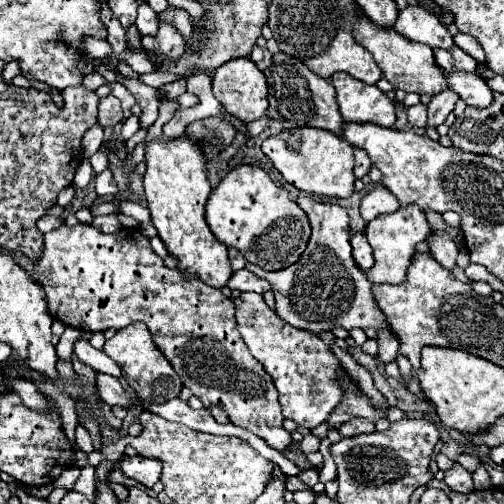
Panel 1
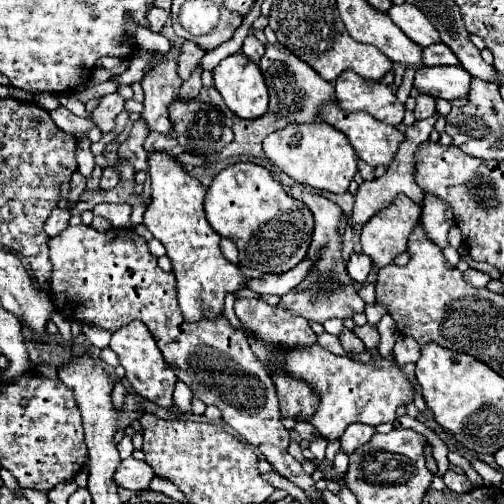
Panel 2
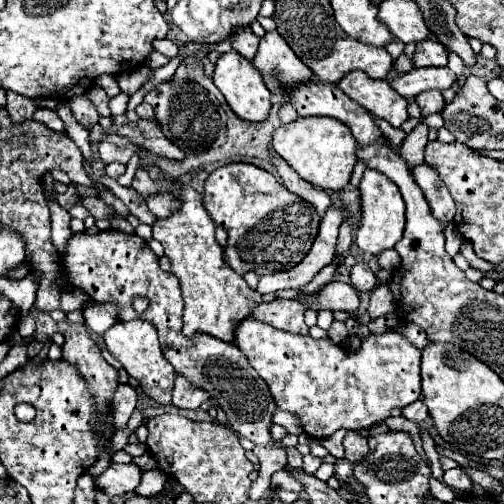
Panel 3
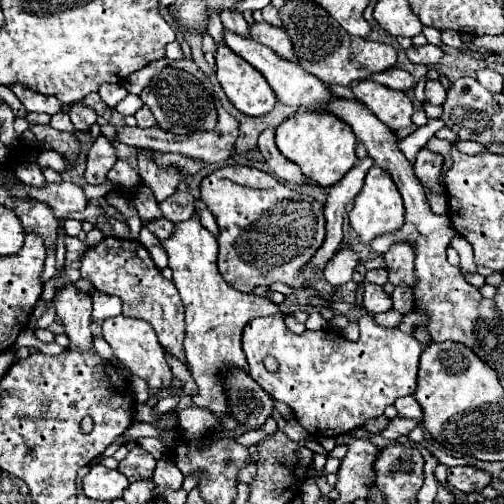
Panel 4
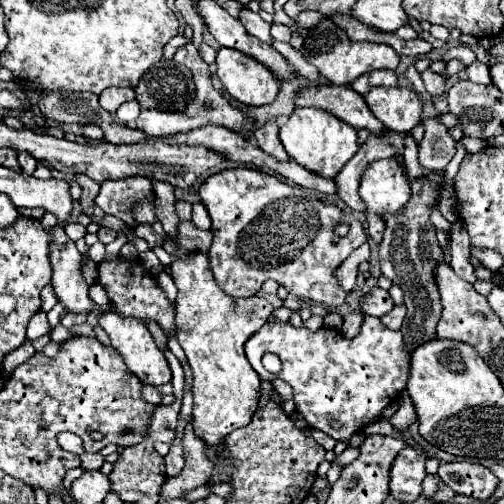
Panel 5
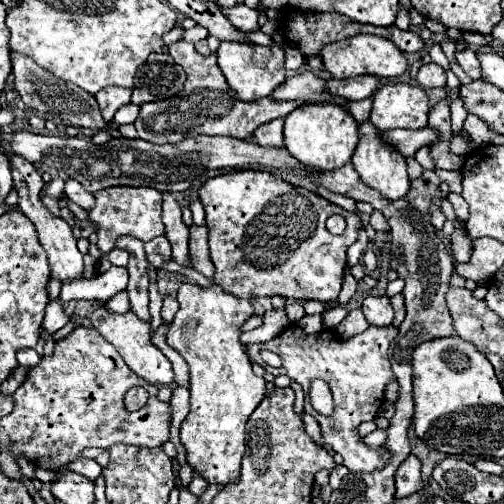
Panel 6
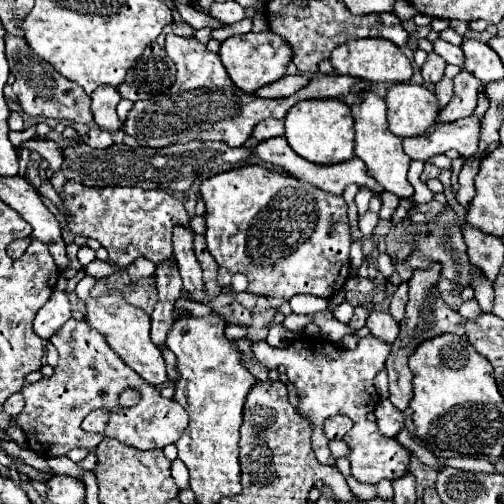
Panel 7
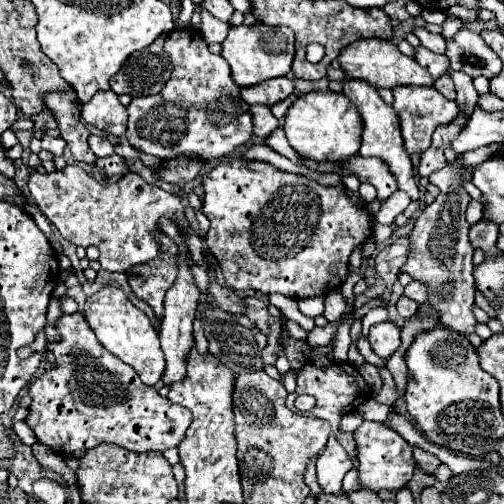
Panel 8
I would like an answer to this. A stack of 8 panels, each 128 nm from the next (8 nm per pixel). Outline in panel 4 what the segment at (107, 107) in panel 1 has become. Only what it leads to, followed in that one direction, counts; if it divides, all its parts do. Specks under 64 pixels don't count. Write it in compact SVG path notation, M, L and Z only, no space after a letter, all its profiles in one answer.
M128 94L128 96L126 96L126 98L116 106L116 110L118 110L122 116L134 116L134 114L138 112L140 106L144 106L142 100L140 100L140 96Z

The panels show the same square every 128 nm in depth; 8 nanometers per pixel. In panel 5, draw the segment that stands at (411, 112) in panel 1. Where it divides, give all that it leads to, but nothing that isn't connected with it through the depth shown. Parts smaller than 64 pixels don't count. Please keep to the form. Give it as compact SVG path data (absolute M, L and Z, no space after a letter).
M426 68L420 76L422 76L424 86L426 86L426 92L428 92L430 96L440 96L440 94L444 94L444 90L446 90L446 78L444 78L442 74L436 74L436 72L432 72L430 68Z

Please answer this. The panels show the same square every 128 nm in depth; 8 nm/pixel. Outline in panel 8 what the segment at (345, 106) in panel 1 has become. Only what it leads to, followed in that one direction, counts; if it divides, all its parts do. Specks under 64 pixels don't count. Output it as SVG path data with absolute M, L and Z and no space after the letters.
M396 86L392 92L394 92L394 110L400 116L402 136L404 136L408 154L412 154L412 152L422 154L424 150L428 150L434 128L448 124L458 116L456 102L444 98L432 86Z

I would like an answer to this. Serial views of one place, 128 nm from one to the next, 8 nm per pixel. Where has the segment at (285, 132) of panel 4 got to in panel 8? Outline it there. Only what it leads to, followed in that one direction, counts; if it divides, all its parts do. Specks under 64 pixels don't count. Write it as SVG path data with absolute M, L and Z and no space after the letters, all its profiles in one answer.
M308 92L300 94L286 112L284 124L290 146L308 158L322 160L348 160L360 150L362 120L356 106L342 92Z

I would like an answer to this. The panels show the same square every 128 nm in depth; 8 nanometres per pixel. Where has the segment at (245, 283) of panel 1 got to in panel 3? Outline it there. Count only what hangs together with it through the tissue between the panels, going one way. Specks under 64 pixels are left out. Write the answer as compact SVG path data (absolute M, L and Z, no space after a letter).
M332 204L322 218L320 232L316 236L316 242L314 242L312 250L308 252L308 256L292 270L262 276L260 284L258 284L258 292L268 294L268 292L286 290L286 288L296 290L300 286L306 286L324 266L328 266L332 262L334 246L336 246L336 238L338 238L338 228L342 222L344 222L342 212Z

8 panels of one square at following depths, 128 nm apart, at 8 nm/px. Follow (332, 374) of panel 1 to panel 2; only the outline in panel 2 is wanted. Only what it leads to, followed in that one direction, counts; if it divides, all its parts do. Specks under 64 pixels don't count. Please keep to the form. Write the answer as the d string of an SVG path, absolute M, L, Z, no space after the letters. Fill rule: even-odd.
M236 298L234 310L244 328L258 334L266 342L284 346L316 344L316 334L312 332L308 320L288 312L286 308L270 306L256 298ZM276 372L276 376L272 376L272 380L278 390L282 416L288 416L288 418L312 416L318 402L308 384L304 384L302 380L292 380L290 376L280 374L280 372Z

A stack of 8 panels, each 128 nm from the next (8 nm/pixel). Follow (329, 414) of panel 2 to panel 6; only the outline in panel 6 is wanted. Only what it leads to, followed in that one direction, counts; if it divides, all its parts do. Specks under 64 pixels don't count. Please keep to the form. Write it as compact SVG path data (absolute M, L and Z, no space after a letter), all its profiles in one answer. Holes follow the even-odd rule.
M292 326L284 334L272 338L266 344L250 344L248 352L258 364L264 366L266 372L286 374L290 380L296 380L302 386L304 396L306 396L304 410L320 422L322 438L318 444L322 444L322 446L330 444L332 450L344 458L344 466L350 472L364 472L364 474L376 472L390 460L390 452L386 446L376 446L376 448L366 446L362 442L362 438L356 434L356 428L362 422L376 418L378 408L384 402L384 386L386 386L386 382L394 380L394 374L392 374L392 368L388 362L388 346L396 338L398 330L394 326L386 326L386 328L370 326L362 334L350 338L348 342L342 342L340 338L336 338L332 334L334 332L330 332L330 330L322 330L320 334L304 334L298 326ZM262 350L276 352L282 358L282 368L274 370L274 368L266 366L266 362L260 356ZM312 378L322 378L330 384L330 390L334 396L332 416L322 416L312 408L310 398L308 398Z

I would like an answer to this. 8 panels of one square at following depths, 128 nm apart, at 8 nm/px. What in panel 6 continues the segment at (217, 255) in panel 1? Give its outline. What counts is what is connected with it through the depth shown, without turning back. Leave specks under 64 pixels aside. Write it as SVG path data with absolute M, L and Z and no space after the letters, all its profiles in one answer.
M182 284L178 290L178 302L180 310L166 332L166 342L188 362L190 368L190 412L180 428L180 442L186 450L186 462L192 466L192 472L200 474L210 484L234 484L240 478L240 460L244 456L244 426L266 392L266 380L252 372L252 364L238 340L242 334L240 328L254 314L254 308L250 300L226 294L216 284L210 288Z

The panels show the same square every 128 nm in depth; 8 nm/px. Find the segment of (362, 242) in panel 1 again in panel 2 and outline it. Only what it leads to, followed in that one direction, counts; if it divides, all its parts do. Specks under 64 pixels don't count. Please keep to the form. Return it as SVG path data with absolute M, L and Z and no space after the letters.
M352 254L350 262L346 266L348 274L352 276L352 280L360 282L360 284L366 282L366 276L368 276L370 268L372 268L372 260L368 256L364 256L364 254Z

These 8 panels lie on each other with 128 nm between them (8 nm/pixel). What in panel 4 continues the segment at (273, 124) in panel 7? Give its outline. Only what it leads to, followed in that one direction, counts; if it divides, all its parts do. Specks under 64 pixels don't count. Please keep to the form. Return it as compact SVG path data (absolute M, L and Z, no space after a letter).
M266 128L258 138L258 150L262 152L266 164L270 166L270 172L274 172L278 178L294 184L304 184L304 174L300 168L290 162L274 144L274 128Z

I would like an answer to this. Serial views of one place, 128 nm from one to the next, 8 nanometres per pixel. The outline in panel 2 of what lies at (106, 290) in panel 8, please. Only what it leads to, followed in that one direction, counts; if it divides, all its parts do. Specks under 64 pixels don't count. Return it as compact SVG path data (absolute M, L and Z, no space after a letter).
M136 320L130 322L128 326L122 326L120 330L112 332L110 338L110 350L116 352L120 364L126 368L126 380L132 384L132 388L146 400L150 402L172 402L172 390L176 384L176 374L172 368L164 362L160 348L156 346L150 330L144 326L144 322Z

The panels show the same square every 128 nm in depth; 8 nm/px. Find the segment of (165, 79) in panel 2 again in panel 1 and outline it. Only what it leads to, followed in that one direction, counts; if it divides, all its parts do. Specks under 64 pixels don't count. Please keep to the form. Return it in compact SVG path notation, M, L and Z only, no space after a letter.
M160 22L156 36L142 38L140 44L142 44L142 50L152 52L152 56L162 56L160 64L164 64L164 60L180 60L186 48L182 34L166 22Z

